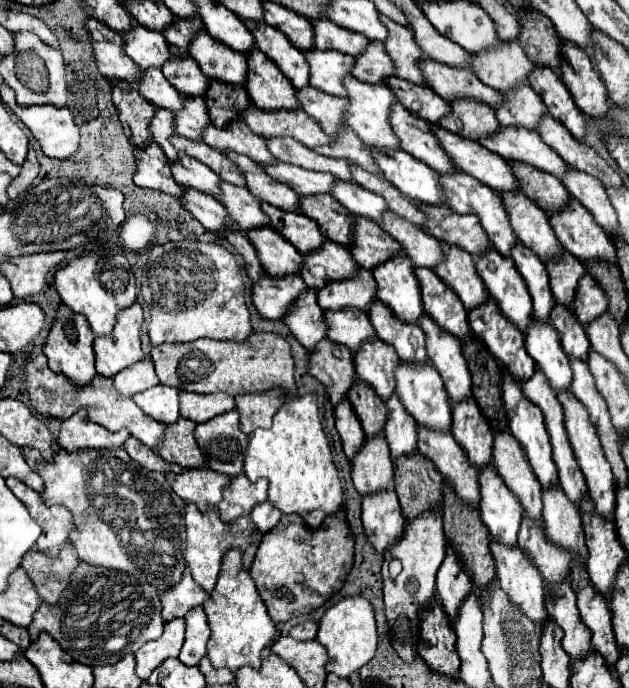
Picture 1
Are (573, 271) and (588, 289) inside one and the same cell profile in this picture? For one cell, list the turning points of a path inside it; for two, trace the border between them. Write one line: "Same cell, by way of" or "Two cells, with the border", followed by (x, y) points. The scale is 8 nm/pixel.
Two cells, with the border (571, 309), (572, 306), (574, 306), (575, 291), (577, 290), (579, 281), (583, 278), (583, 275), (586, 274)

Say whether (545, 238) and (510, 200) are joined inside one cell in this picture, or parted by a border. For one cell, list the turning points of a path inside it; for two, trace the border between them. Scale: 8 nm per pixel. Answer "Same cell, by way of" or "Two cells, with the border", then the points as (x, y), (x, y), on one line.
Same cell, by way of (539, 237), (521, 222)

